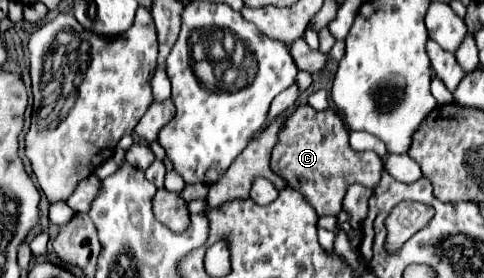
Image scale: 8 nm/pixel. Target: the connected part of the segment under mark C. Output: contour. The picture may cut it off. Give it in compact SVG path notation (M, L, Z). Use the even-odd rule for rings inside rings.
M311 105L299 107L287 117L279 143L271 155L271 169L293 187L299 189L305 199L315 207L317 215L339 215L341 201L351 183L367 183L375 189L383 175L383 161L373 151L357 153L349 147L349 131L341 117L333 111L315 111Z

